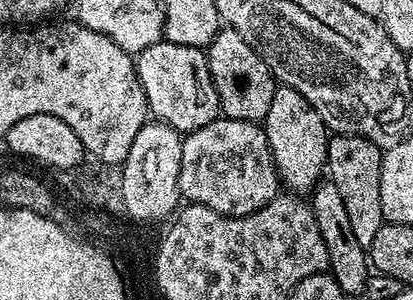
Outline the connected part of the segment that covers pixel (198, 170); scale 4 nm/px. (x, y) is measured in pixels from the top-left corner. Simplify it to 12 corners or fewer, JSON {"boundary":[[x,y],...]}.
{"boundary":[[265,128],[185,134],[178,191],[243,217],[280,193]]}

